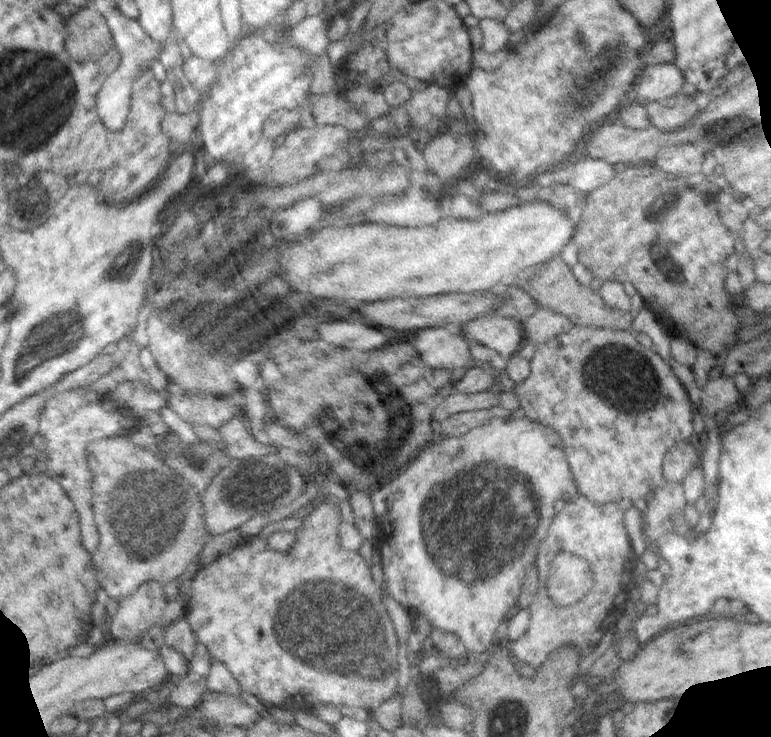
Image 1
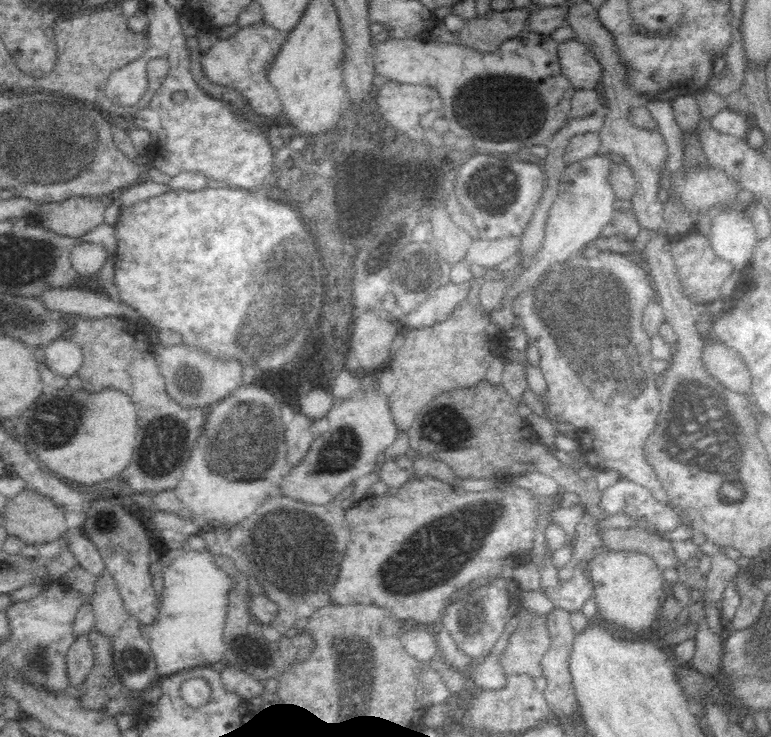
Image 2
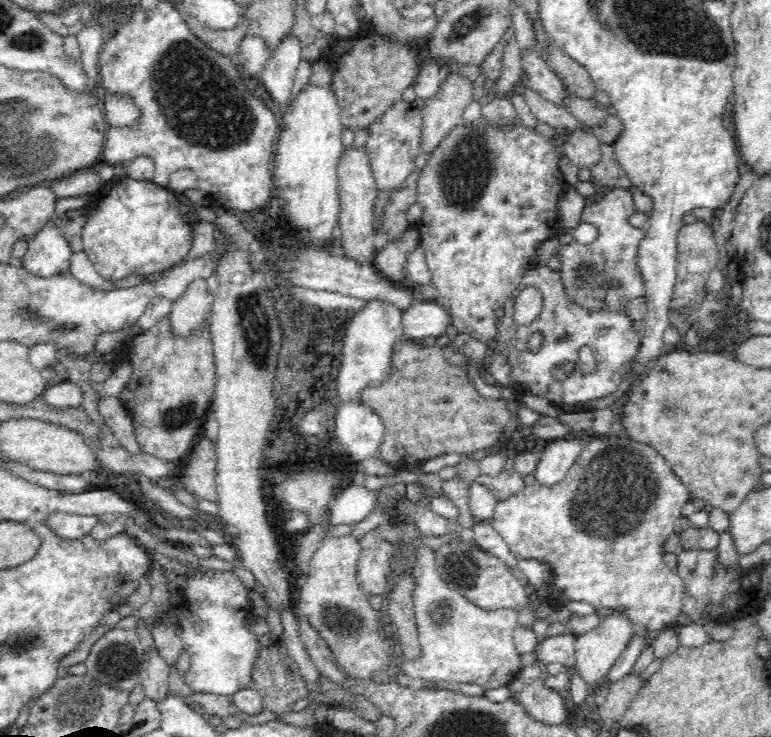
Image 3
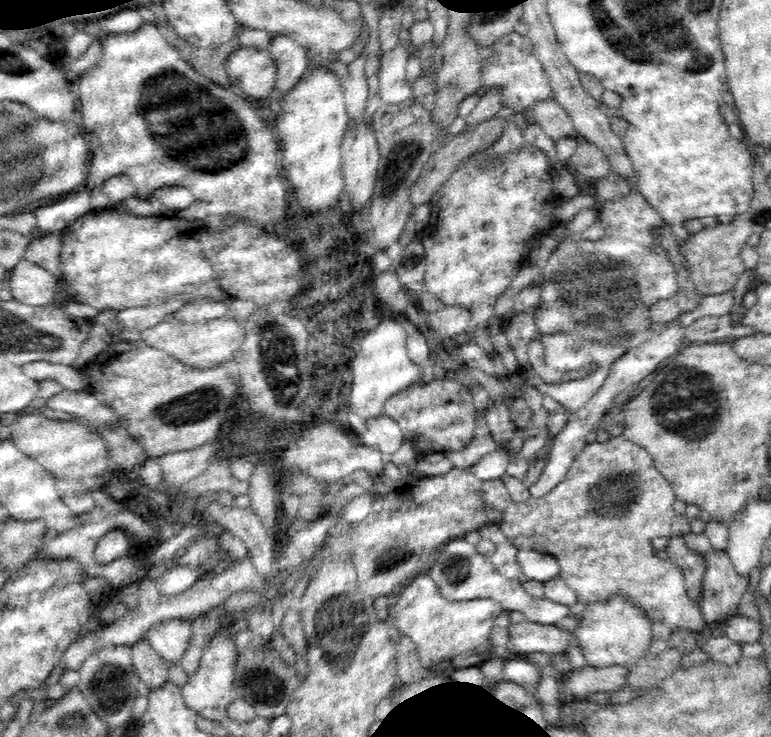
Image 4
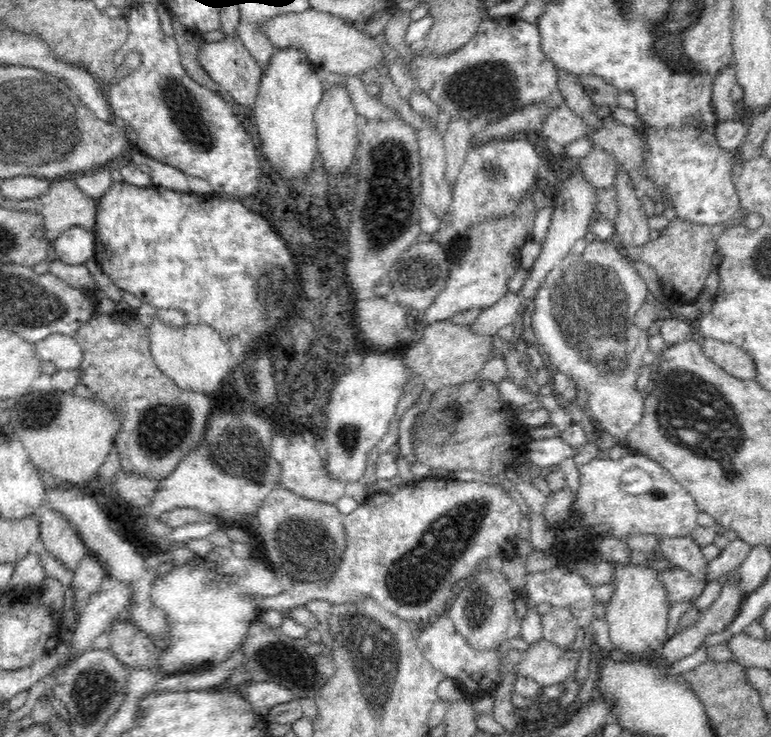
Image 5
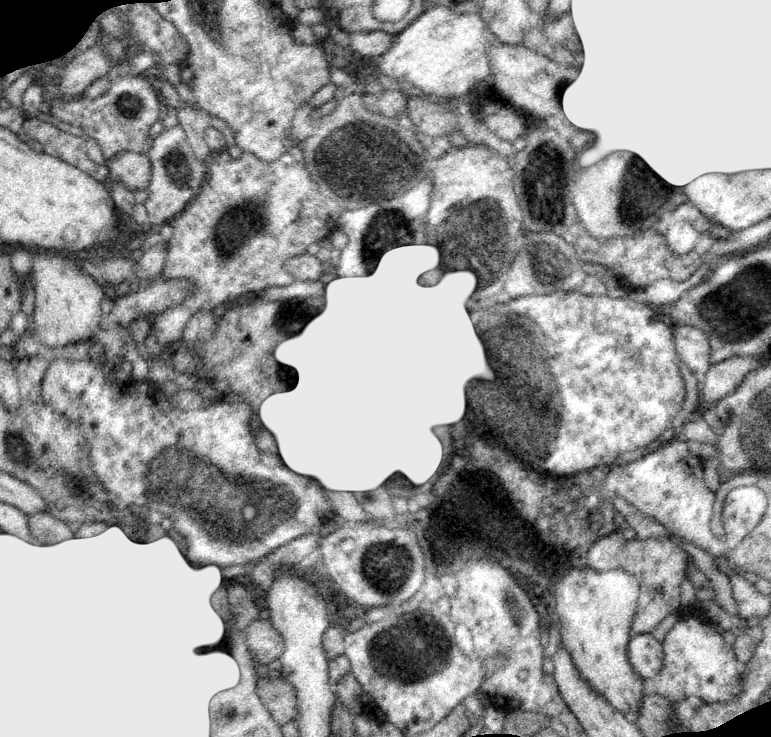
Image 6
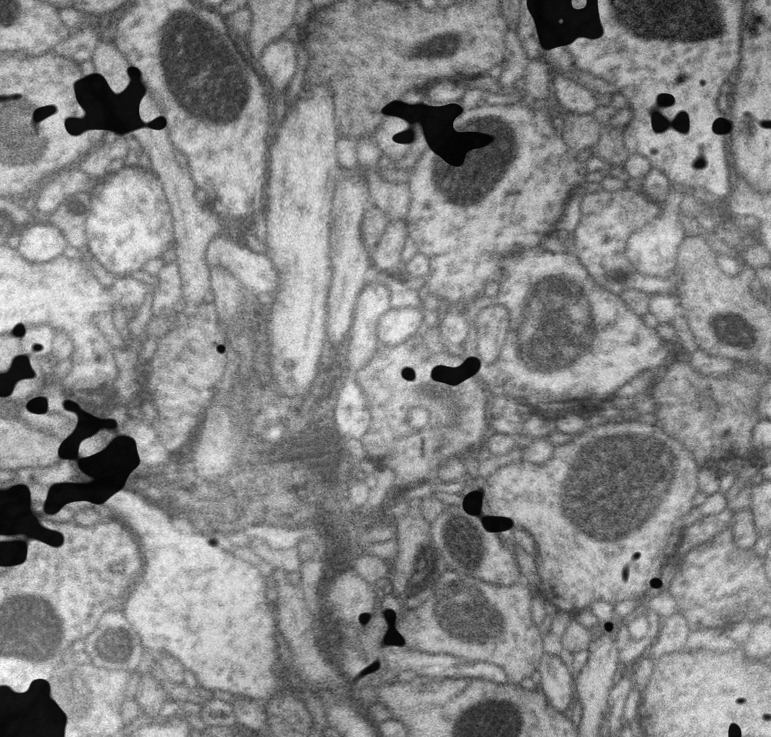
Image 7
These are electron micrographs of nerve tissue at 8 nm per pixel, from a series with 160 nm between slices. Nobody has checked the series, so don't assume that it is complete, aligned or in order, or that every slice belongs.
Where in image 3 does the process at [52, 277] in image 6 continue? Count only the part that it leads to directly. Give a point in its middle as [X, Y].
[596, 651]

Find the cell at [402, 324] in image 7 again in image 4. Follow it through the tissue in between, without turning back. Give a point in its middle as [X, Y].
[450, 321]

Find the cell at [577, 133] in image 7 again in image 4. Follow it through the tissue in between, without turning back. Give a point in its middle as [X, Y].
[590, 162]

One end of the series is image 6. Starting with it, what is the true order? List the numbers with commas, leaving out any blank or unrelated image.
6, 2, 5, 4, 3, 7, 1

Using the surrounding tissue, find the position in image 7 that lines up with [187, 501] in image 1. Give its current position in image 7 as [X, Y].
[469, 583]

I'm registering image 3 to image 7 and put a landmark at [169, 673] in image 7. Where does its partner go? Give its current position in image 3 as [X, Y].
[173, 679]

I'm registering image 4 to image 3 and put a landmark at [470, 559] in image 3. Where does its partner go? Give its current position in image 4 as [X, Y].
[461, 546]

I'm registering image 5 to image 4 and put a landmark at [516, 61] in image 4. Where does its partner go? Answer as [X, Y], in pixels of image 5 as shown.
[502, 48]

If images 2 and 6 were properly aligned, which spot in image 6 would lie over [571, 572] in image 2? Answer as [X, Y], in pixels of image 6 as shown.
[121, 266]

